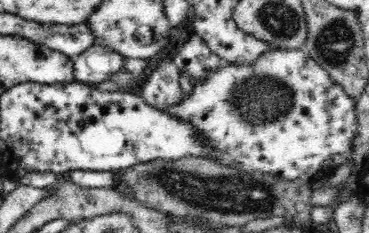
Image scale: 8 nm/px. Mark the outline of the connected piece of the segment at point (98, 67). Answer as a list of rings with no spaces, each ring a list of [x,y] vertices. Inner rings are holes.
[[[92,45],[73,61],[75,80],[100,84],[125,68],[125,56],[102,45]]]

